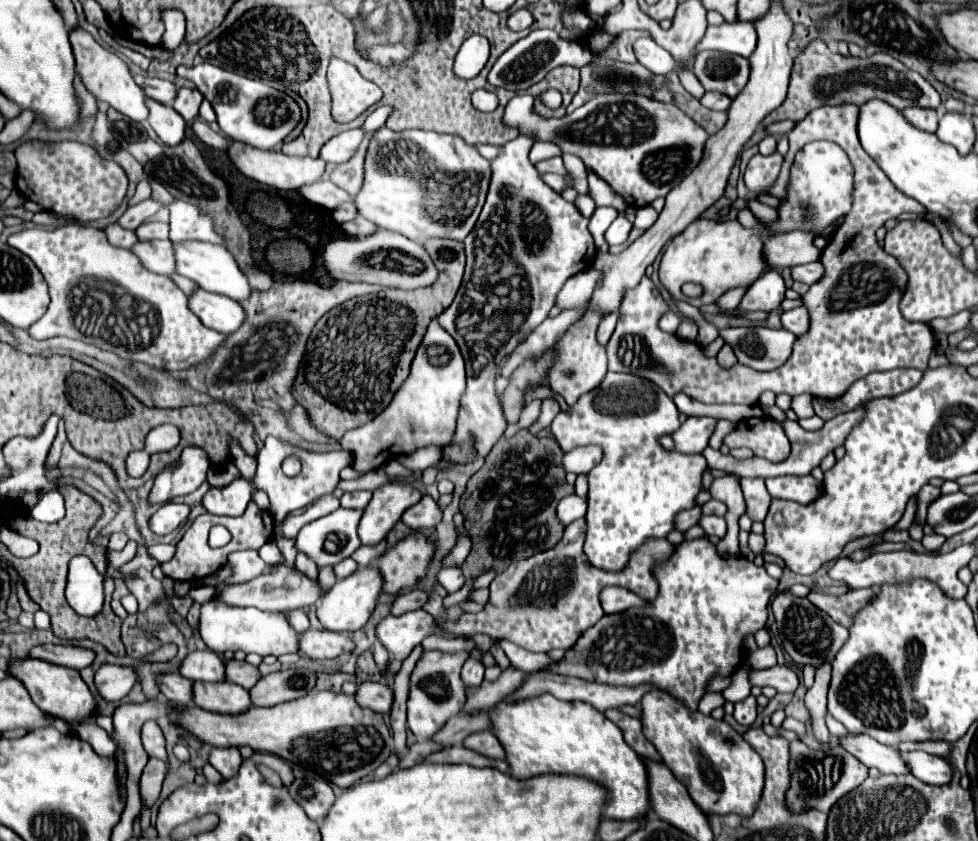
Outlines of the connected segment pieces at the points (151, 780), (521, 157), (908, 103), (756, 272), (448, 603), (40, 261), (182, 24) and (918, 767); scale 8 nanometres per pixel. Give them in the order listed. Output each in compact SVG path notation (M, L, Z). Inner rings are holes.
M150 759L140 779L140 795L144 807L150 809L156 803L164 777L166 777L166 765L160 759Z
M518 135L514 141L502 147L502 155L492 161L492 183L484 203L484 209L468 237L466 245L466 269L464 283L460 285L452 305L440 313L438 323L454 337L458 343L464 363L466 363L466 391L460 399L460 413L456 423L456 433L452 435L450 445L470 443L476 451L476 459L484 459L492 445L504 435L506 421L500 407L500 395L494 389L494 379L498 377L500 365L506 355L526 339L530 331L534 331L548 315L554 305L556 293L572 275L588 269L594 263L596 247L594 239L588 231L588 219L584 219L578 209L562 199L556 191L552 191L536 167L528 161L528 153L536 141L532 137ZM522 313L524 321L510 321L512 315Z
M814 39L806 45L804 51L800 51L794 59L790 83L788 83L788 95L784 103L774 109L762 125L770 125L774 121L802 121L808 111L824 107L824 105L862 105L870 99L882 99L896 107L898 111L918 105L918 107L940 107L940 95L938 91L920 77L920 73L908 69L902 61L896 61L894 57L888 57L884 53L874 53L870 57L844 57L840 53L832 53L822 39Z
M698 217L680 235L676 235L664 249L660 259L658 279L664 285L664 289L668 289L676 299L688 301L694 307L702 307L714 303L728 289L750 285L766 271L768 265L764 265L764 241L756 231L742 227L734 219L712 221ZM684 283L702 285L702 295L686 297L682 293Z
M467 579L464 586L460 590L455 593L448 594L443 600L444 607L449 608L453 605L457 605L463 602L468 596L473 582L473 579Z
M64 225L56 229L32 227L12 233L8 245L28 255L36 261L38 271L48 283L50 303L44 317L28 327L32 339L50 339L66 335L72 339L82 339L100 349L114 351L124 359L146 363L158 369L188 369L202 359L208 359L218 345L226 339L222 333L212 331L200 323L196 315L188 309L184 293L164 275L152 273L140 265L140 261L128 251L112 247L102 229L88 225Z
M162 7L162 21L165 32L161 44L166 49L174 50L182 43L185 36L186 19L184 13L176 7Z
M904 751L900 753L904 761L908 761L908 769L912 775L930 785L944 785L952 779L952 769L946 761L936 755L928 755L924 751Z

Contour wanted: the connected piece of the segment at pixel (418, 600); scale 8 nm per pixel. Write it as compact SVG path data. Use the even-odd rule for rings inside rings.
M414 589L414 591L408 591L408 593L402 593L394 599L392 603L392 615L402 615L406 611L416 611L416 609L422 609L422 605L428 601L428 591L424 589Z

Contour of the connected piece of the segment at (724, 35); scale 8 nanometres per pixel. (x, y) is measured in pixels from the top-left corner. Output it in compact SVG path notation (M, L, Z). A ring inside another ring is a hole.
M722 23L718 27L708 27L704 39L698 43L698 51L716 49L724 53L734 53L750 57L756 49L756 29L754 23Z

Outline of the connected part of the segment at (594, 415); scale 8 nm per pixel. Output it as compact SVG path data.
M608 373L604 381L592 389L592 393L580 395L576 405L562 411L552 421L552 435L562 449L574 449L580 445L602 445L604 459L588 473L588 513L586 513L586 543L584 553L590 563L598 569L620 571L626 567L630 553L644 543L646 537L666 537L674 531L674 517L682 509L694 507L694 499L702 487L702 473L706 471L706 461L700 455L686 455L676 451L666 451L660 447L658 439L670 435L680 427L678 409L674 401L652 381L628 373Z

